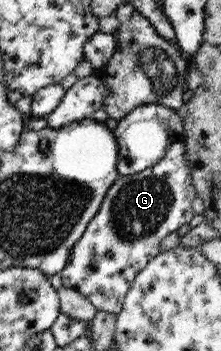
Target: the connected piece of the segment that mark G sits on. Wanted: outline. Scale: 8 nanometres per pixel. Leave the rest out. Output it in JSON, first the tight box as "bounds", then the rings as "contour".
{"bounds":[61,141,197,315],"contour":[[[183,141],[171,144],[167,154],[155,166],[137,174],[120,175],[107,191],[97,214],[89,221],[82,237],[73,247],[68,263],[61,271],[62,286],[74,288],[86,296],[98,310],[118,315],[137,273],[160,253],[161,240],[193,218],[192,204],[197,197]]]}

